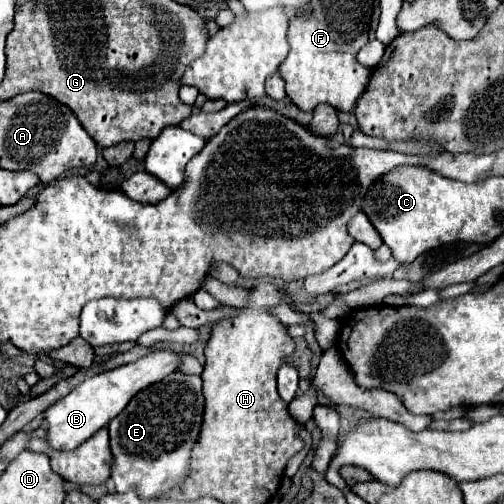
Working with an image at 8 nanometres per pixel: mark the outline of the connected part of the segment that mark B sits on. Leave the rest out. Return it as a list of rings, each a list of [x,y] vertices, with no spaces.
[[[167,347],[153,349],[139,361],[127,363],[123,367],[103,371],[87,381],[83,381],[79,387],[75,387],[69,395],[59,399],[55,405],[51,405],[45,411],[47,421],[47,441],[55,449],[75,449],[83,441],[87,441],[95,431],[105,427],[113,417],[121,413],[121,409],[131,401],[133,395],[137,395],[141,389],[165,379],[173,371],[179,369],[183,355],[177,351],[171,351]]]

